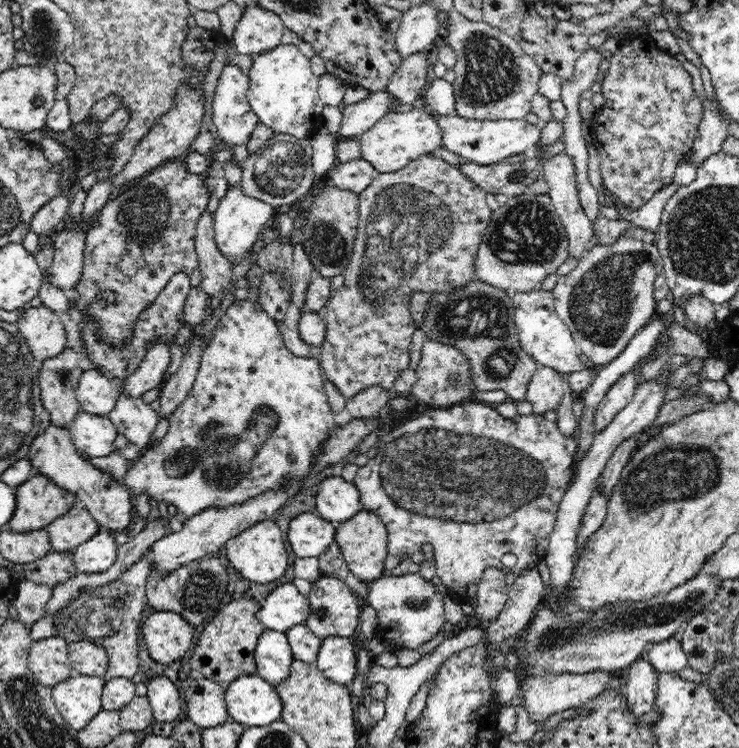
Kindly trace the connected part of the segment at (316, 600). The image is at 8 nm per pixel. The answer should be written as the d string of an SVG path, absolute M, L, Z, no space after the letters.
M323 575L312 584L308 599L310 599L310 620L318 620L318 626L320 626L318 630L312 630L314 634L321 639L330 636L354 638L358 635L361 614L360 601L346 581Z

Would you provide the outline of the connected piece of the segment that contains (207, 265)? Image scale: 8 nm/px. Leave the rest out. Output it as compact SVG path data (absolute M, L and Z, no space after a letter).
M207 212L198 220L198 234L195 238L195 249L198 255L199 268L203 278L201 287L210 298L222 294L232 278L232 263L221 255L215 245L213 217Z

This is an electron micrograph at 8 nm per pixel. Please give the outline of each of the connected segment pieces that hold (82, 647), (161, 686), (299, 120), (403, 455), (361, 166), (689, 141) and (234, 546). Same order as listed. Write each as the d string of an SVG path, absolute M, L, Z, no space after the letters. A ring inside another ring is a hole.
M79 640L68 642L67 647L71 668L75 673L103 677L107 672L108 655L102 645Z
M159 677L146 685L154 721L172 722L182 714L184 702L178 688L168 678Z
M280 43L273 50L254 55L249 75L247 99L260 123L277 133L296 138L309 138L324 126L322 107L325 105L318 94L319 76L311 70L310 60L295 44Z
M476 400L466 402L447 408L437 408L431 412L413 412L409 414L404 422L400 422L394 430L386 430L386 434L382 434L380 443L376 445L377 455L369 460L366 466L359 468L357 476L353 482L360 489L360 500L362 508L374 511L380 515L382 521L385 522L389 533L388 556L384 564L387 573L394 570L400 562L405 558L412 562L420 563L425 560L422 546L430 546L432 548L433 562L436 568L436 581L440 586L447 588L447 595L459 601L460 604L467 601L473 604L477 586L482 580L482 574L490 568L502 568L504 573L536 567L545 558L545 554L549 545L549 535L553 532L557 512L566 490L570 486L572 478L575 477L575 465L579 465L579 438L577 434L564 435L557 422L550 422L542 415L532 413L530 416L514 416L514 418L506 419L501 414L493 410L493 405L481 404ZM504 554L516 554L517 564L514 568L502 566L500 558Z
M358 158L348 164L334 165L334 172L329 172L330 184L359 196L365 192L367 186L370 186L376 173L375 168L369 162Z
M650 34L636 36L635 40L626 42L612 56L610 70L603 78L601 93L606 104L591 120L595 140L593 145L601 156L600 174L609 194L617 196L631 212L636 212L662 188L672 184L676 168L690 157L700 134L700 122L704 118L704 99L694 91L690 73L671 55L660 50Z
M271 518L267 521L257 522L251 528L232 538L223 548L232 564L240 572L243 578L254 580L258 584L268 584L274 580L280 580L288 566L290 566L290 556L286 548L284 534L280 526Z

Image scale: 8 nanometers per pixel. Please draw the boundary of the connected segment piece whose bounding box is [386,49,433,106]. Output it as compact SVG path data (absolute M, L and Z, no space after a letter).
M422 50L408 56L390 78L388 91L403 104L413 104L428 84L430 74L430 50Z

